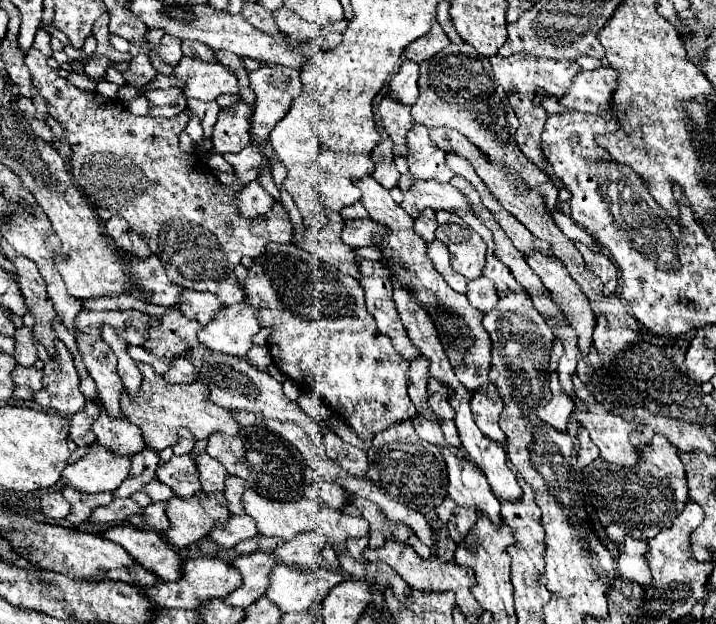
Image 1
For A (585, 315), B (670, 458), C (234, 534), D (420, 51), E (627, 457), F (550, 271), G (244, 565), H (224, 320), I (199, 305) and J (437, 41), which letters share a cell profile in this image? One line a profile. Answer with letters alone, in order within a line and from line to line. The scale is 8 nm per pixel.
A F
B
C
D J
E
G
H
I

